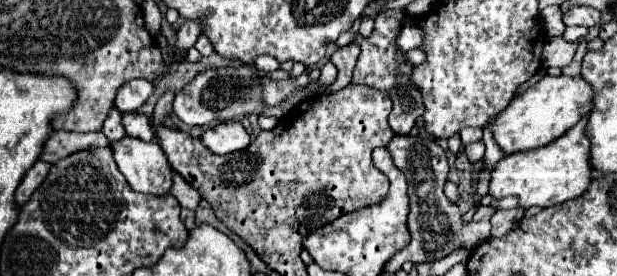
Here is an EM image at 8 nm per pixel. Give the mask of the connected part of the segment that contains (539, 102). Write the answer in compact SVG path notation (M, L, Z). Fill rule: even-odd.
M545 75L537 85L513 97L507 109L503 109L495 117L491 133L495 143L501 147L505 155L529 151L559 139L559 135L567 133L567 129L571 129L589 111L591 111L591 85L587 85L583 77Z

